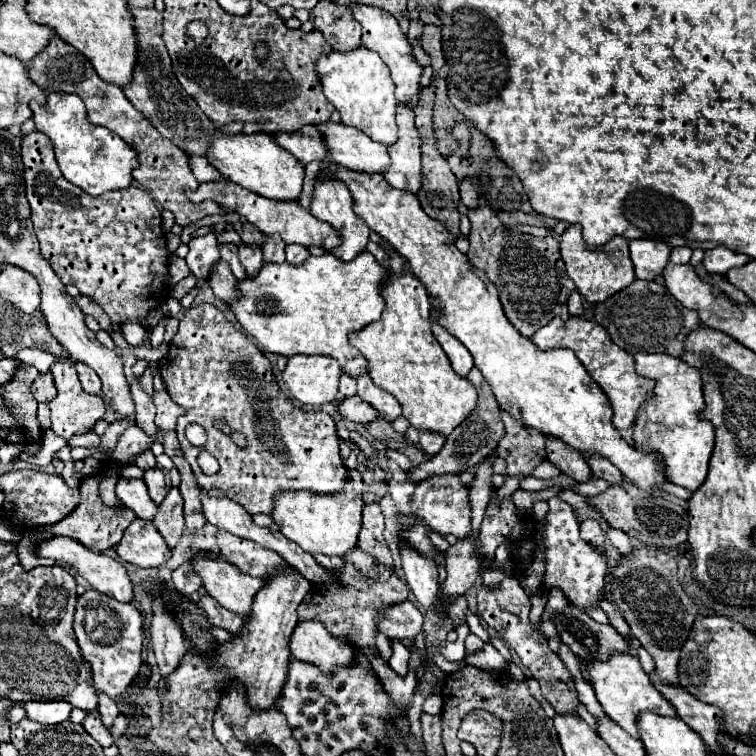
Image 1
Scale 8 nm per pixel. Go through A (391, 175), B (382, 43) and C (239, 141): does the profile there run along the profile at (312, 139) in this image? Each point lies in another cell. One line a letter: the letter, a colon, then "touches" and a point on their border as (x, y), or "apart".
A: apart
B: apart
C: touches (287, 151)

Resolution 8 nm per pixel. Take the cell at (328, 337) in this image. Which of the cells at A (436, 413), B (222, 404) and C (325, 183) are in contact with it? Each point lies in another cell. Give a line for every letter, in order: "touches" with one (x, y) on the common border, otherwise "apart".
A: touches (370, 323)
B: touches (251, 338)
C: touches (345, 260)

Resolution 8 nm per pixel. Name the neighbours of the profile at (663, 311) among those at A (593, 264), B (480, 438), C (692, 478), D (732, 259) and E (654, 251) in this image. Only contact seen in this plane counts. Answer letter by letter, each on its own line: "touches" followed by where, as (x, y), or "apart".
A: touches (616, 291)
B: apart
C: touches (657, 352)
D: apart
E: touches (644, 279)

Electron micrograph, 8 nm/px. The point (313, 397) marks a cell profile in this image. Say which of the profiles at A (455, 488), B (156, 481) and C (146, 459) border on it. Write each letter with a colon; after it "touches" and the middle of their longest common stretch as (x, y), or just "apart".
A: apart
B: apart
C: apart

